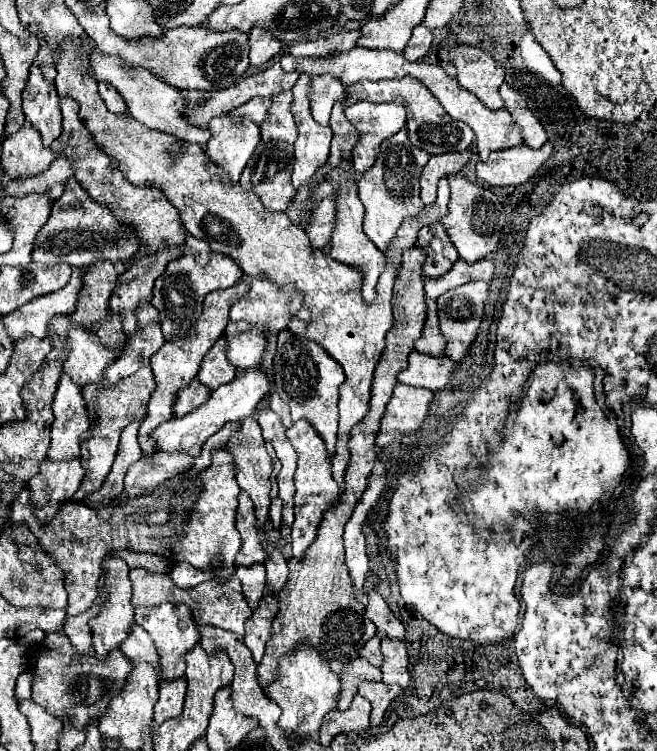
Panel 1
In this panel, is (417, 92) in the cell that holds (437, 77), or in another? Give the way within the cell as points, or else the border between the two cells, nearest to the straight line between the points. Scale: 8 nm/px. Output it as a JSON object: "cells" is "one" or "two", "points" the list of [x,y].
{"cells":"two","points":[[405,75],[411,75],[425,83],[432,92],[432,95],[438,99],[440,105],[446,110],[446,113],[453,120],[463,121],[466,124]]}

